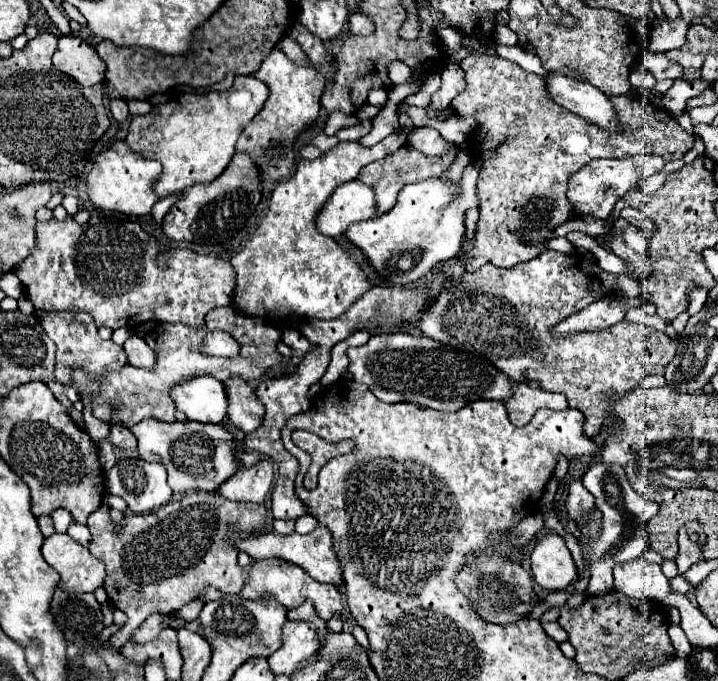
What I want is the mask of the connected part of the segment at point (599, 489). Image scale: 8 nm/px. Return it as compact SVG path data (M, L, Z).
M595 464L591 466L583 478L581 478L583 486L595 496L595 504L603 514L603 530L601 530L601 538L593 540L589 550L587 550L587 558L589 558L589 584L587 584L587 592L591 596L601 596L603 592L611 592L613 590L613 566L619 562L627 562L633 558L639 558L647 546L647 532L645 532L645 524L657 514L657 506L651 504L649 500L641 498L629 484L625 470L617 464Z

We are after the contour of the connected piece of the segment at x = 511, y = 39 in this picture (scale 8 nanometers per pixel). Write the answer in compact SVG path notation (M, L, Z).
M495 26L495 32L493 32L493 40L497 44L517 44L517 34L513 34L507 26Z

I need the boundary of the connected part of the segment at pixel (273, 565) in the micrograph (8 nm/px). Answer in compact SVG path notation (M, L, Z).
M257 560L251 566L249 572L249 582L243 586L243 590L239 592L239 596L249 598L249 600L261 600L261 598L275 598L277 602L281 602L285 608L293 610L299 608L303 602L311 602L317 616L321 616L323 620L331 620L333 616L341 616L343 606L341 606L341 592L337 586L333 584L321 584L317 580L313 580L309 574L303 572L303 568L289 564L285 560Z

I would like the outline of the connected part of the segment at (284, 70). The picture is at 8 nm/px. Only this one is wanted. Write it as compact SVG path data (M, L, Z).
M273 48L269 52L255 76L267 84L269 98L265 100L261 112L241 132L235 150L251 156L263 182L281 182L287 180L295 170L295 142L299 134L317 120L321 108L319 100L325 90L325 76L313 66L307 68L293 64L279 48Z

